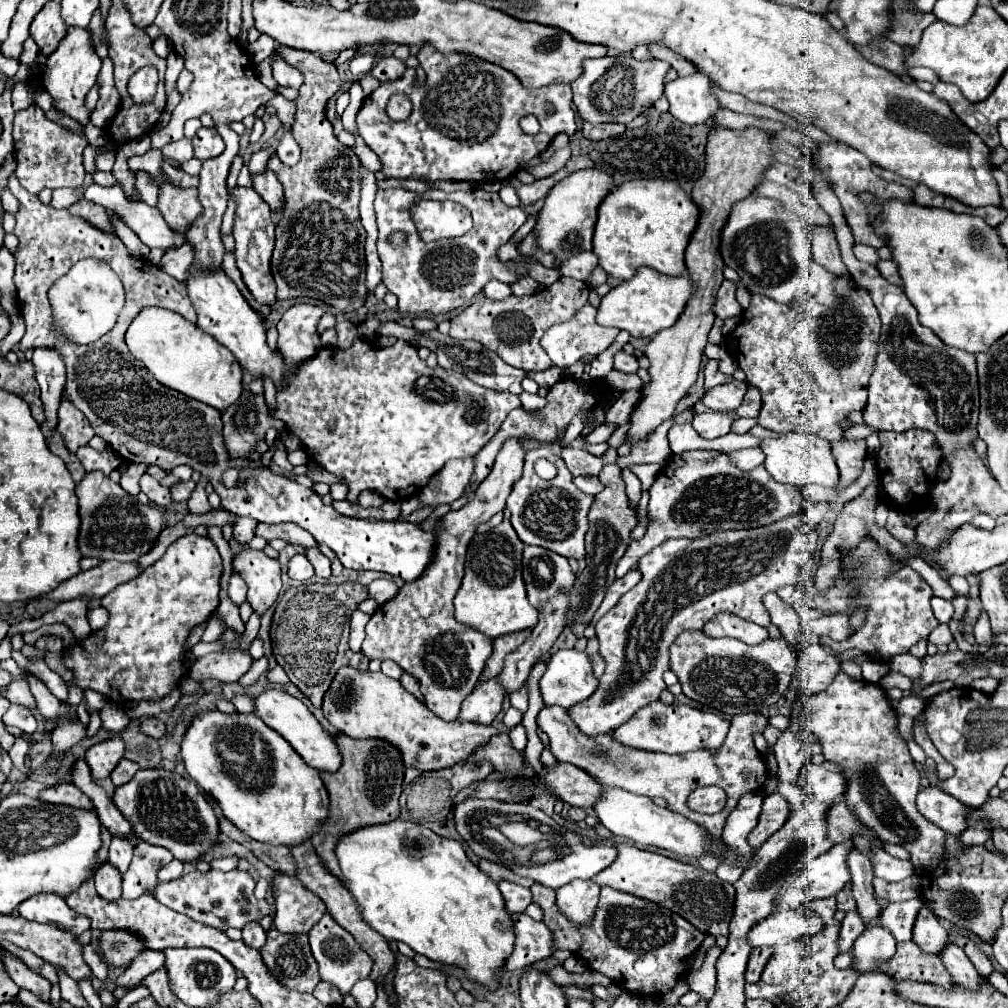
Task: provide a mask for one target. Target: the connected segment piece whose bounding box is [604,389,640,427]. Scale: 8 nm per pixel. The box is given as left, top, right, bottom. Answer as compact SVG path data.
M634 389L634 391L624 391L618 401L614 401L610 405L610 409L606 411L606 417L604 417L604 425L624 425L634 409L634 405L638 403L640 399L640 389Z

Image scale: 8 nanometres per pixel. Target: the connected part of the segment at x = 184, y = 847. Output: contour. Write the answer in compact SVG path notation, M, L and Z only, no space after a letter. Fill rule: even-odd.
M140 769L132 781L116 787L112 799L132 823L138 839L166 847L182 863L198 861L206 851L218 845L220 827L214 809L208 805L198 785L182 775L164 769Z

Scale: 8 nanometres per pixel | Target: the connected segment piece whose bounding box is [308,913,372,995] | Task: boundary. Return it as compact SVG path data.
M326 913L318 925L314 925L314 929L310 929L310 947L312 947L312 955L318 961L318 971L320 971L320 979L328 981L332 985L336 985L344 995L354 987L356 981L362 981L366 977L370 977L370 969L372 969L372 961L370 955L358 945L358 941L354 941L354 937L350 937L350 933L346 933L332 917L330 913Z

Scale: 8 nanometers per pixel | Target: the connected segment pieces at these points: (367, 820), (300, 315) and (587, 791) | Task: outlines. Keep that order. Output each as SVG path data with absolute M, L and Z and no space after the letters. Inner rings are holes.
M344 733L334 735L334 741L340 749L342 765L334 773L320 771L320 777L330 795L330 817L326 817L326 821L320 825L320 831L314 833L312 845L316 853L322 857L326 869L342 879L338 861L334 857L336 839L358 827L388 823L400 815L398 799L404 783L404 765L402 765L402 755L388 741L352 739L352 737L346 737Z
M296 303L278 321L278 349L292 367L320 351L320 335L316 331L324 311L318 305Z
M558 763L552 769L544 769L542 783L546 789L560 795L568 805L574 807L590 807L594 805L594 797L602 793L604 785L594 781L584 769L578 769L570 763Z

